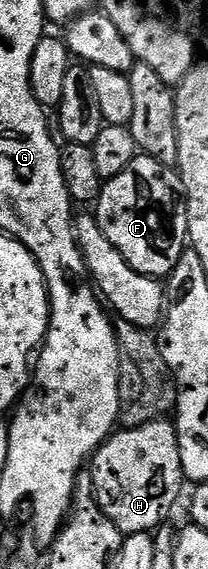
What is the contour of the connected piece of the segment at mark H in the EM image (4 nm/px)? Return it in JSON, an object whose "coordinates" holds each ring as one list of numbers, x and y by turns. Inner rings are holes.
{"coordinates":[[172,421,145,422,130,430,120,430,110,434,91,459,93,494,99,508,122,534,156,531,168,519,165,517,181,494,183,475,177,427]]}

